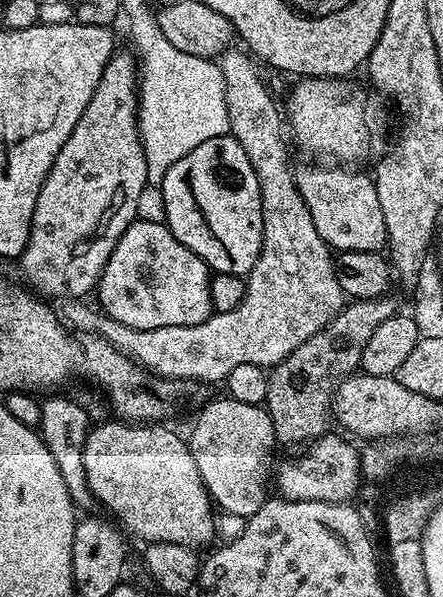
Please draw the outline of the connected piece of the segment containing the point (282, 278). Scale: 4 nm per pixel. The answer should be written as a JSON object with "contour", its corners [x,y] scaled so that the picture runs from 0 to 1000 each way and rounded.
{"contour":[[[512,82],[497,94],[515,169],[517,224],[526,226],[533,236],[542,236],[542,250],[560,256],[560,276],[569,276],[578,303],[587,310],[591,345],[591,415],[578,444],[564,452],[564,459],[553,462],[551,504],[542,504],[533,518],[474,526],[451,544],[379,544],[361,551],[314,554],[271,544],[271,538],[246,534],[219,513],[201,514],[194,504],[149,504],[138,509],[138,533],[169,556],[223,561],[228,568],[242,568],[264,588],[280,590],[314,615],[341,621],[363,635],[424,635],[451,645],[456,640],[499,643],[515,631],[515,625],[524,625],[524,618],[535,618],[542,611],[587,611],[607,618],[641,605],[641,598],[650,598],[659,585],[686,578],[695,564],[731,551],[731,544],[754,536],[777,513],[767,471],[758,471],[754,456],[749,415],[731,404],[731,397],[722,397],[722,390],[713,390],[713,377],[704,377],[704,360],[695,357],[695,343],[686,343],[677,317],[668,317],[664,280],[659,271],[655,273],[655,253],[646,248],[650,226],[641,218],[641,193],[632,184],[632,173],[609,161],[598,136],[582,127],[582,119],[573,114],[567,94],[553,84],[528,84]]]}

